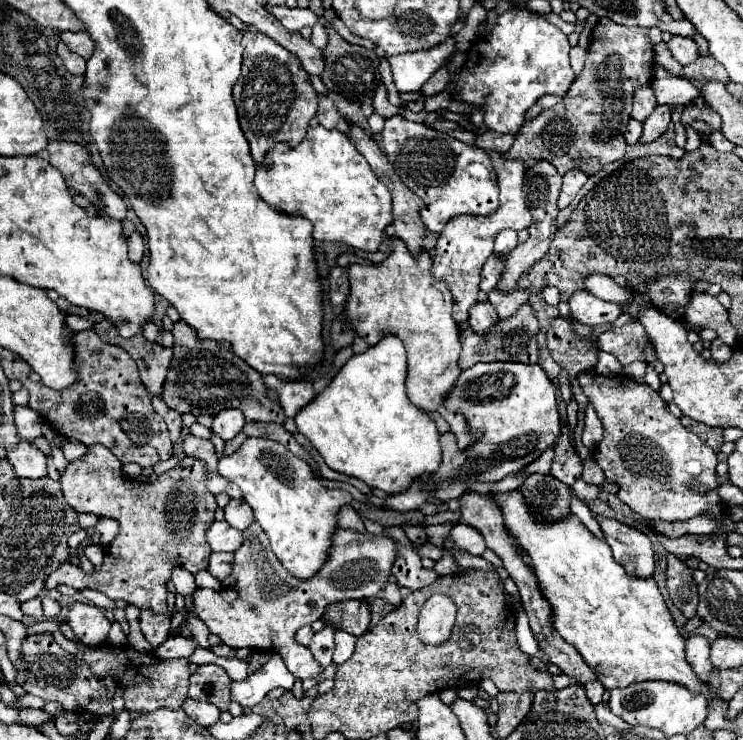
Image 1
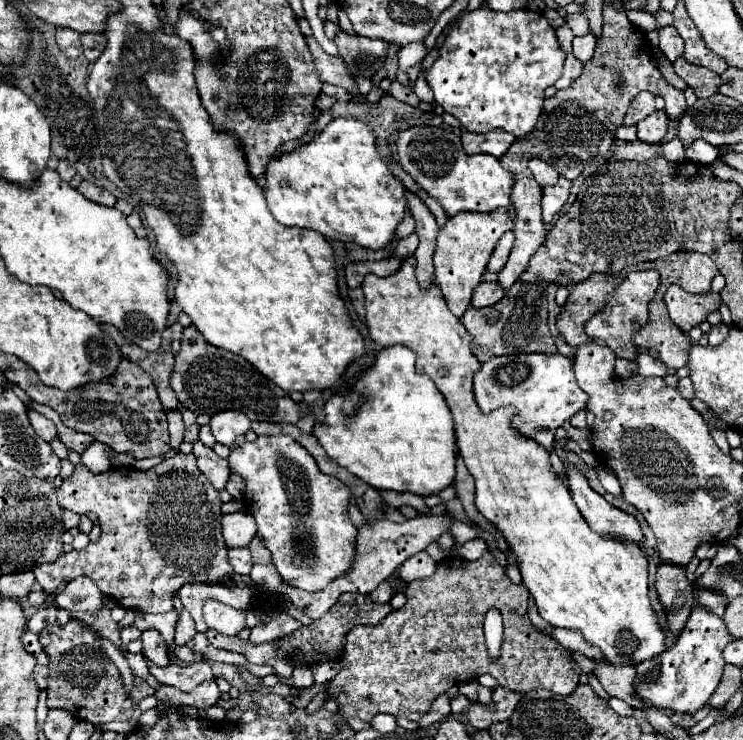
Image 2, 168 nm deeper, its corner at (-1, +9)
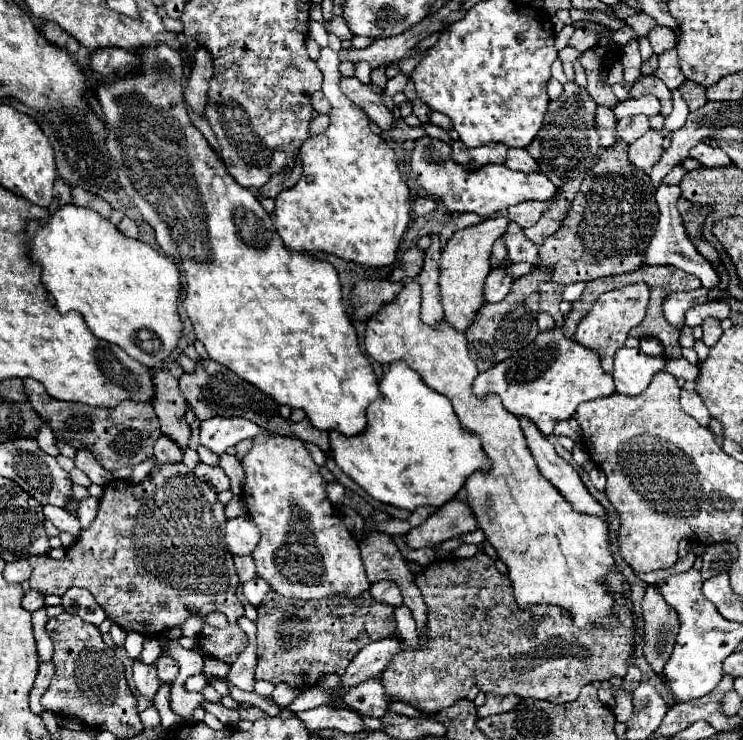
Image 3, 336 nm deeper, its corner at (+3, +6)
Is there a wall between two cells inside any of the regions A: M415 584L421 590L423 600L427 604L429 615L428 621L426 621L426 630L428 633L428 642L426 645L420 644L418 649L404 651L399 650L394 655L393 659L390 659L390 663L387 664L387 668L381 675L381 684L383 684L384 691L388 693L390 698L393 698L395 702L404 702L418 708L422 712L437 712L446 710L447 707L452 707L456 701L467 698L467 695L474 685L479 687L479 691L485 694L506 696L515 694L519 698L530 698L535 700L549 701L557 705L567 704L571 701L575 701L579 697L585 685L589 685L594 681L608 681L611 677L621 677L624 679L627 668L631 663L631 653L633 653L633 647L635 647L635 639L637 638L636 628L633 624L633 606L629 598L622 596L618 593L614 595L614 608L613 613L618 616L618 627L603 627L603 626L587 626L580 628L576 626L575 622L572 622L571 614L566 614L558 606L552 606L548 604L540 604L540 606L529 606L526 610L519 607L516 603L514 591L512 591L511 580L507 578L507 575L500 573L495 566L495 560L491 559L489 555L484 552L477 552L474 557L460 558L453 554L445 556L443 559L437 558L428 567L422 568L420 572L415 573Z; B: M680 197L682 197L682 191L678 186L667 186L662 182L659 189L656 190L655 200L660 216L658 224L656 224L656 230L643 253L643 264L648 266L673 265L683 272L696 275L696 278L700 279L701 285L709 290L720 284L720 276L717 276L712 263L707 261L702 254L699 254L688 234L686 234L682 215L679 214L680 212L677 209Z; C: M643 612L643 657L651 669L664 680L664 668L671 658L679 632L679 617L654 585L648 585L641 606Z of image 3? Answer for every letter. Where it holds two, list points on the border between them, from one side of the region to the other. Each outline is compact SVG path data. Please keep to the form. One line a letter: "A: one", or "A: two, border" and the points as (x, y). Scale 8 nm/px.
A: one
B: one
C: one

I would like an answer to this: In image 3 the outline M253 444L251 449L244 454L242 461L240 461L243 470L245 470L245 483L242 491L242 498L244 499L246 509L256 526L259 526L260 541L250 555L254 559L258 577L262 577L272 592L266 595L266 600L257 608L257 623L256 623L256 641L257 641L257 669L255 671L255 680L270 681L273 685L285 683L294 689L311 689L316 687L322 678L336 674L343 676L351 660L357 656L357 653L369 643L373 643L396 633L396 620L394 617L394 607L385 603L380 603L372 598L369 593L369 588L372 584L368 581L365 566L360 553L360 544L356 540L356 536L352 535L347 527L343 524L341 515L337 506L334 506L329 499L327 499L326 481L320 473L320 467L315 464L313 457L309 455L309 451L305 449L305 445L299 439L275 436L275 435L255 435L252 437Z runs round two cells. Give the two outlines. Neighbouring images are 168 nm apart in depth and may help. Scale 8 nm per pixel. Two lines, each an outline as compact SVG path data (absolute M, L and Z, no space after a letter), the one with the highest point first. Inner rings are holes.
M255 435L251 449L240 461L245 470L245 483L242 491L246 509L256 526L259 526L260 541L250 555L254 559L258 577L262 577L272 592L285 597L303 600L324 599L344 596L347 599L359 597L368 591L372 584L368 581L360 553L360 544L343 524L337 506L327 499L326 481L320 473L309 451L299 439Z
M369 591L353 599L335 596L324 599L303 600L270 592L266 600L257 608L256 641L257 669L255 680L270 681L273 685L285 683L294 689L311 689L322 678L336 674L343 676L351 660L369 643L373 643L396 633L394 607L372 598Z

